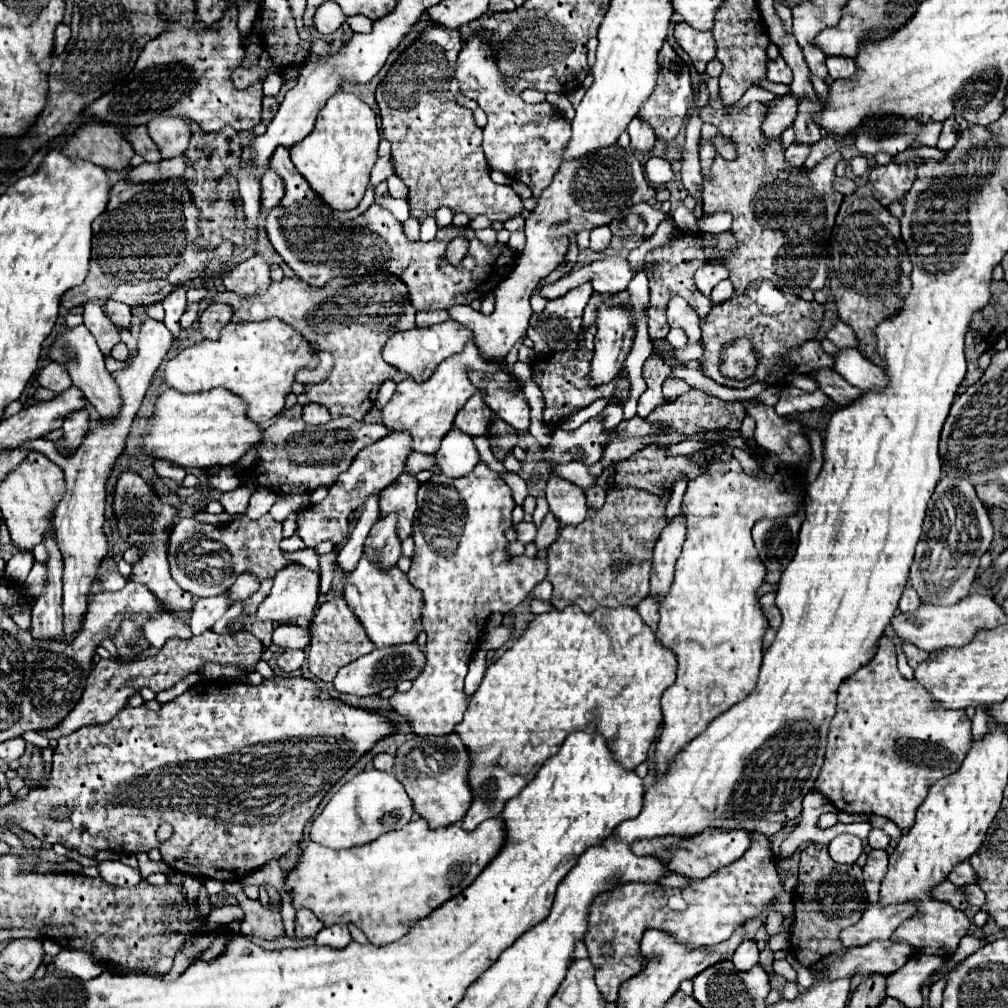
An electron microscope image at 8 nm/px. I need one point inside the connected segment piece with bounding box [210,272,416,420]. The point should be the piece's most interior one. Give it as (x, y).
(351, 318)

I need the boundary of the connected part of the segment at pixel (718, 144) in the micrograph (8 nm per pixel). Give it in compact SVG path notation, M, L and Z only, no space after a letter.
M718 134L718 136L714 136L712 144L714 144L716 152L718 152L724 160L734 160L734 158L736 158L736 146L734 146L734 140L726 140L726 136Z

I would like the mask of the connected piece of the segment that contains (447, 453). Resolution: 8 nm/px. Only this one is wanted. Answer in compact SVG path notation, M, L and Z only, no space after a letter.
M452 428L444 438L442 446L436 454L436 464L438 468L450 476L450 478L460 478L472 472L472 468L478 464L480 456L474 448L472 436L466 436L464 432L458 432Z

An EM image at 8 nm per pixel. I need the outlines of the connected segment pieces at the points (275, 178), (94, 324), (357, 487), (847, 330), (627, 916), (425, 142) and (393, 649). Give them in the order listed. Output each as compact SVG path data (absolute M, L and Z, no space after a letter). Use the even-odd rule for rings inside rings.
M266 170L262 176L262 182L260 182L260 190L262 190L262 196L260 196L262 210L270 210L270 208L278 206L282 200L282 192L284 192L282 178L276 172Z
M90 302L84 306L84 326L94 334L98 348L104 356L108 356L110 350L120 342L118 328L114 328L114 324L104 314L104 310L98 302Z
M406 432L388 434L386 438L362 448L354 458L354 462L350 464L350 468L342 472L342 476L338 476L338 482L332 484L328 496L320 504L310 504L298 512L296 536L302 538L306 548L314 548L324 540L330 540L334 544L340 544L342 540L346 540L350 534L348 514L352 510L362 508L362 504L366 502L366 496L380 494L388 484L392 484L404 472L406 456L410 454L410 450L412 450L410 436L406 436Z
M836 322L832 326L832 330L828 330L828 340L832 340L838 348L858 348L858 338L856 334L852 332L850 326L846 326L844 322Z
M752 832L752 838L750 848L738 862L720 868L710 878L694 880L678 890L654 890L654 884L634 882L594 898L588 908L584 944L596 968L596 986L608 1002L616 1002L618 988L624 980L644 970L646 960L640 952L640 938L648 928L668 932L676 942L696 950L728 940L738 926L760 916L768 904L774 912L782 914L782 918L792 918L792 896L782 888L768 836ZM604 944L612 946L612 954L602 954Z
M436 24L426 26L426 32L392 64L386 78L376 88L376 102L382 118L382 134L392 144L392 160L396 176L408 186L408 204L410 216L420 222L426 216L434 216L438 208L446 206L454 214L464 212L470 220L484 214L490 220L506 222L518 214L522 214L524 206L520 196L510 186L498 186L490 180L490 168L486 164L482 152L482 128L474 124L474 116L468 108L462 108L454 102L458 90L458 82L454 80L456 58L462 48L462 38L458 30L436 28Z
M400 644L400 646L388 646L388 648L376 648L374 652L362 656L362 660L354 660L354 664L348 664L338 670L334 678L334 688L342 694L354 694L354 696L376 696L386 688L396 688L398 682L414 680L420 676L422 668L426 664L424 654L420 652L418 644Z

